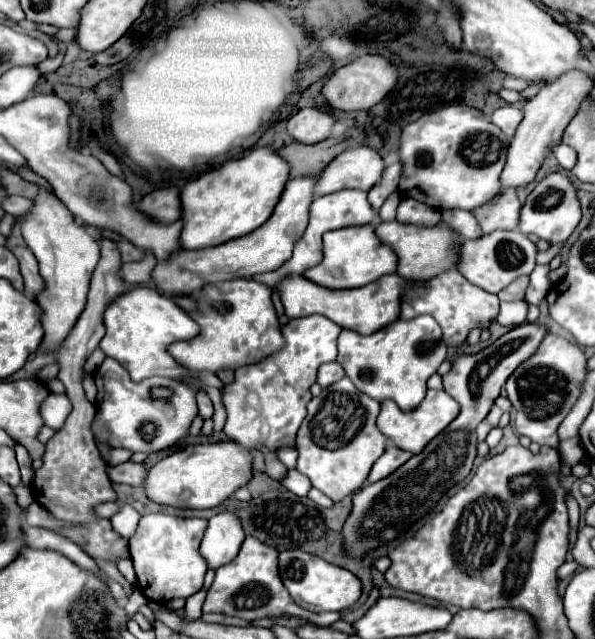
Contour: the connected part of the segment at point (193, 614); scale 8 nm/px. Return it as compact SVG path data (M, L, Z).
M202 588L202 590L198 590L196 594L192 594L192 596L188 596L188 598L186 598L186 606L184 606L184 610L186 610L188 620L192 620L192 618L198 618L198 616L200 616L204 598L206 598L206 590L204 590L204 588Z

